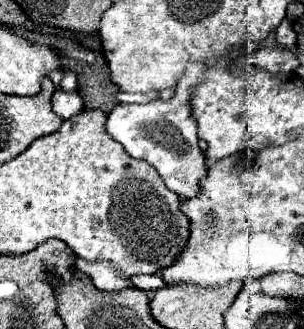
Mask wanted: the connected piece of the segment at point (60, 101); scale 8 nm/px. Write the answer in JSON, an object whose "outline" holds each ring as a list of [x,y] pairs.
{"outline":[[[57,89],[53,93],[53,111],[57,115],[61,115],[63,119],[69,119],[69,117],[81,113],[83,109],[85,109],[85,101],[77,89],[75,91]]]}

